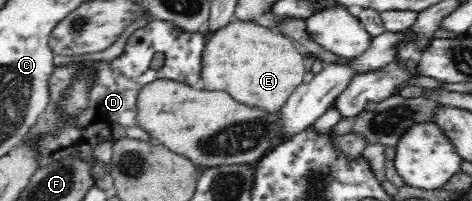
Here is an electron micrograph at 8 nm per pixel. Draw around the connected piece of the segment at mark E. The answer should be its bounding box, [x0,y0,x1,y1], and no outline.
[200,20,309,114]

